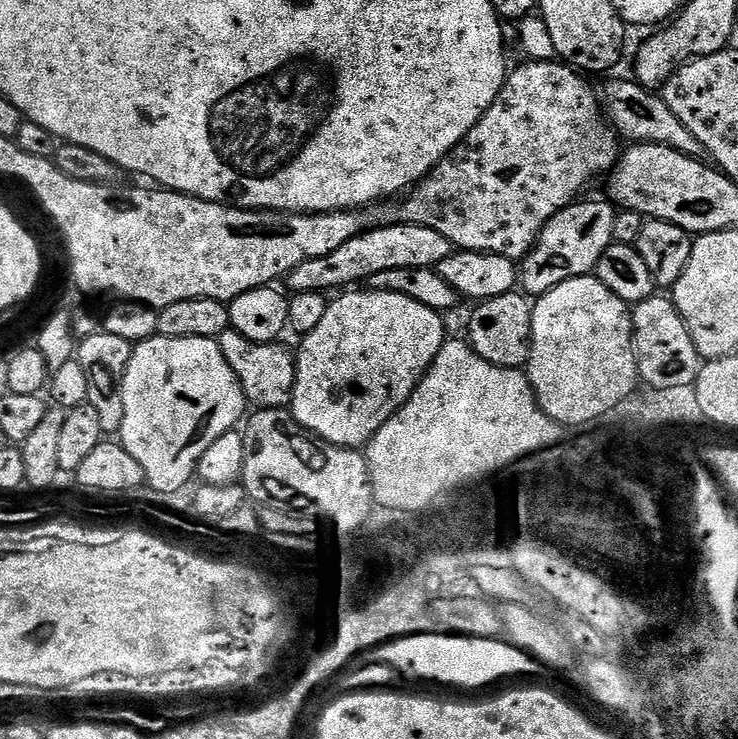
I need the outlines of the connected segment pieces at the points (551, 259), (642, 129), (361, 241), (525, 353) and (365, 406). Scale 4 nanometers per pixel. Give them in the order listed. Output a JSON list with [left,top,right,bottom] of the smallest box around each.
[[518,199,617,298],[602,79,705,158],[286,224,452,292],[466,290,533,369],[290,290,445,449]]

